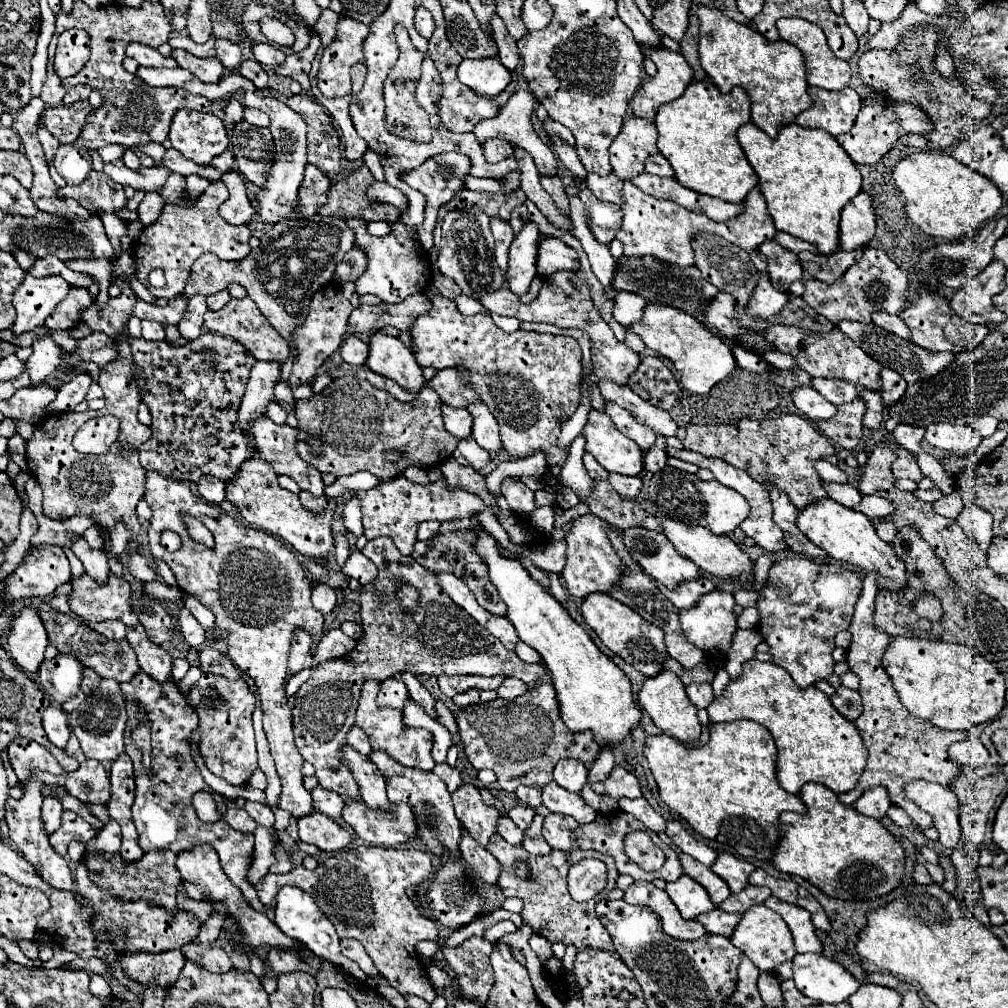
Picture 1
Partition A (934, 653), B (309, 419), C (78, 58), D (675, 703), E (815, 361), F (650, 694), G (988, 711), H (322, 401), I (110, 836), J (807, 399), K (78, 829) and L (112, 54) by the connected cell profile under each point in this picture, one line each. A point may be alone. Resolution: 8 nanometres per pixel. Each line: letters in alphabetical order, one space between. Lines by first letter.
A G
B H
C
D F
E
I
J
K
L

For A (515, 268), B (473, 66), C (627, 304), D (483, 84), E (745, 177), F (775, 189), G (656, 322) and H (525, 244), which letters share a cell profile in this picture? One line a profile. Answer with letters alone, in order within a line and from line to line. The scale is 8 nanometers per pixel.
A H
B D
C
E
F
G

